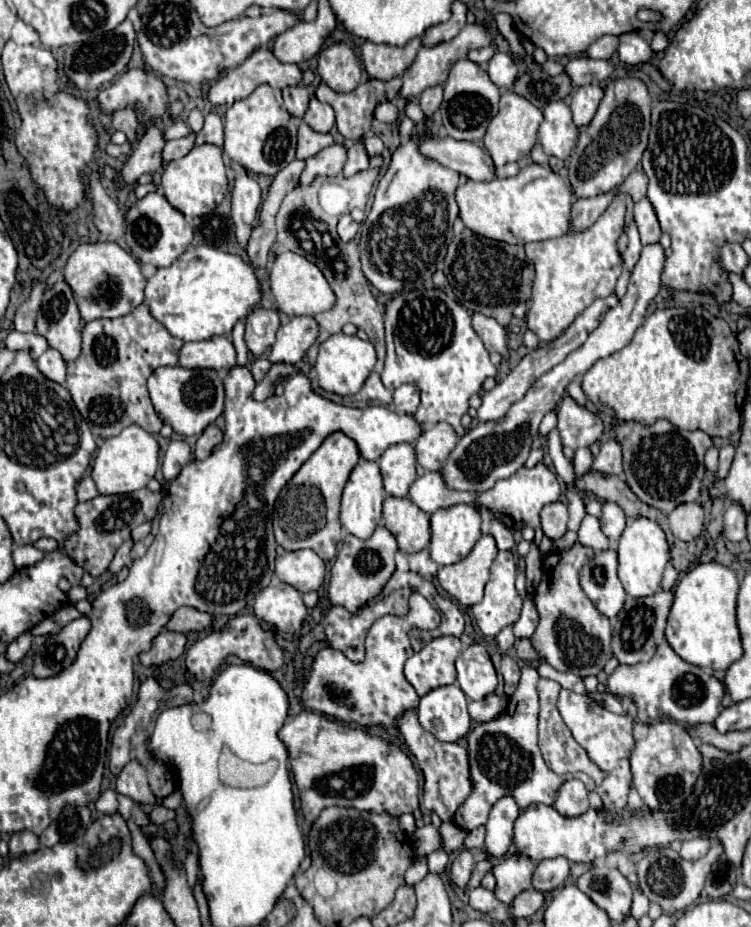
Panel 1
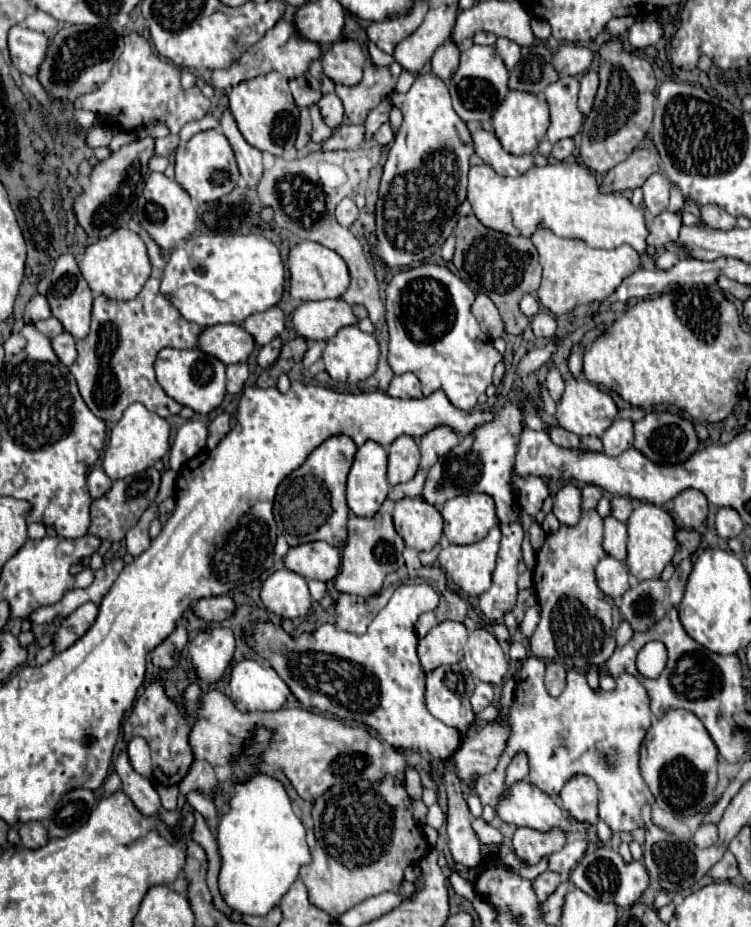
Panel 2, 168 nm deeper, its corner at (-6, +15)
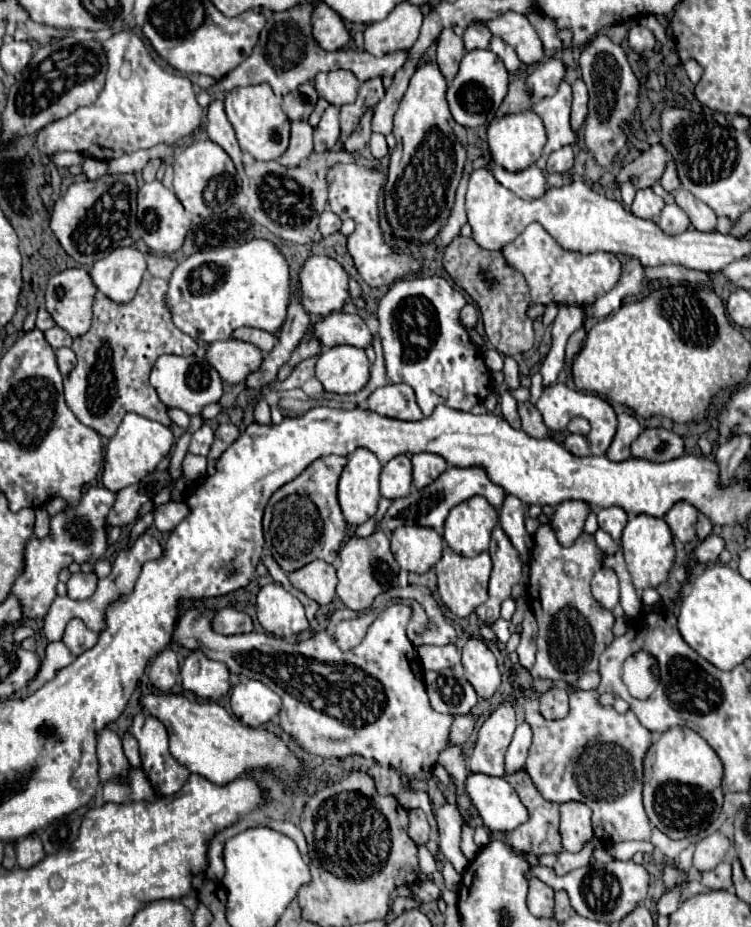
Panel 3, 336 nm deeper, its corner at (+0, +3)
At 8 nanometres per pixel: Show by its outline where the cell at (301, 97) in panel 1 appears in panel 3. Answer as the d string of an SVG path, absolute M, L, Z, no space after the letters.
M305 83L299 89L295 89L283 97L283 111L287 113L287 117L291 121L307 119L313 111L315 103L317 103L317 91L315 91L313 83Z

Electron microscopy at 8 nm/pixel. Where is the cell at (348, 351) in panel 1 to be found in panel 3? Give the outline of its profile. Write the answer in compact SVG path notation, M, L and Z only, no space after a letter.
M335 345L319 355L317 379L329 393L357 393L369 381L369 359L359 347Z

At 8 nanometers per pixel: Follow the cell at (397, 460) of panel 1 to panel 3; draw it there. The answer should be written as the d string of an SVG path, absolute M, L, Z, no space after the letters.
M405 455L393 457L381 471L381 495L399 499L409 495L411 489L411 461Z

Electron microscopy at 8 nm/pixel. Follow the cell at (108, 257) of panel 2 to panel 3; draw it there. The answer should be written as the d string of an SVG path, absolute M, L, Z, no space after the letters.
M119 247L107 257L95 261L89 275L97 291L123 305L135 297L145 271L147 265L141 251L133 247Z

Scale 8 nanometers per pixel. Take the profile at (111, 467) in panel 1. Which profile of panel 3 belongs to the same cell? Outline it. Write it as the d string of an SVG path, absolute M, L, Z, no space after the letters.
M127 413L117 429L117 433L109 439L107 451L105 451L105 465L103 465L103 485L109 491L119 491L127 485L139 483L143 477L151 475L157 467L157 463L167 457L175 443L175 437L169 427L145 419L137 413Z

